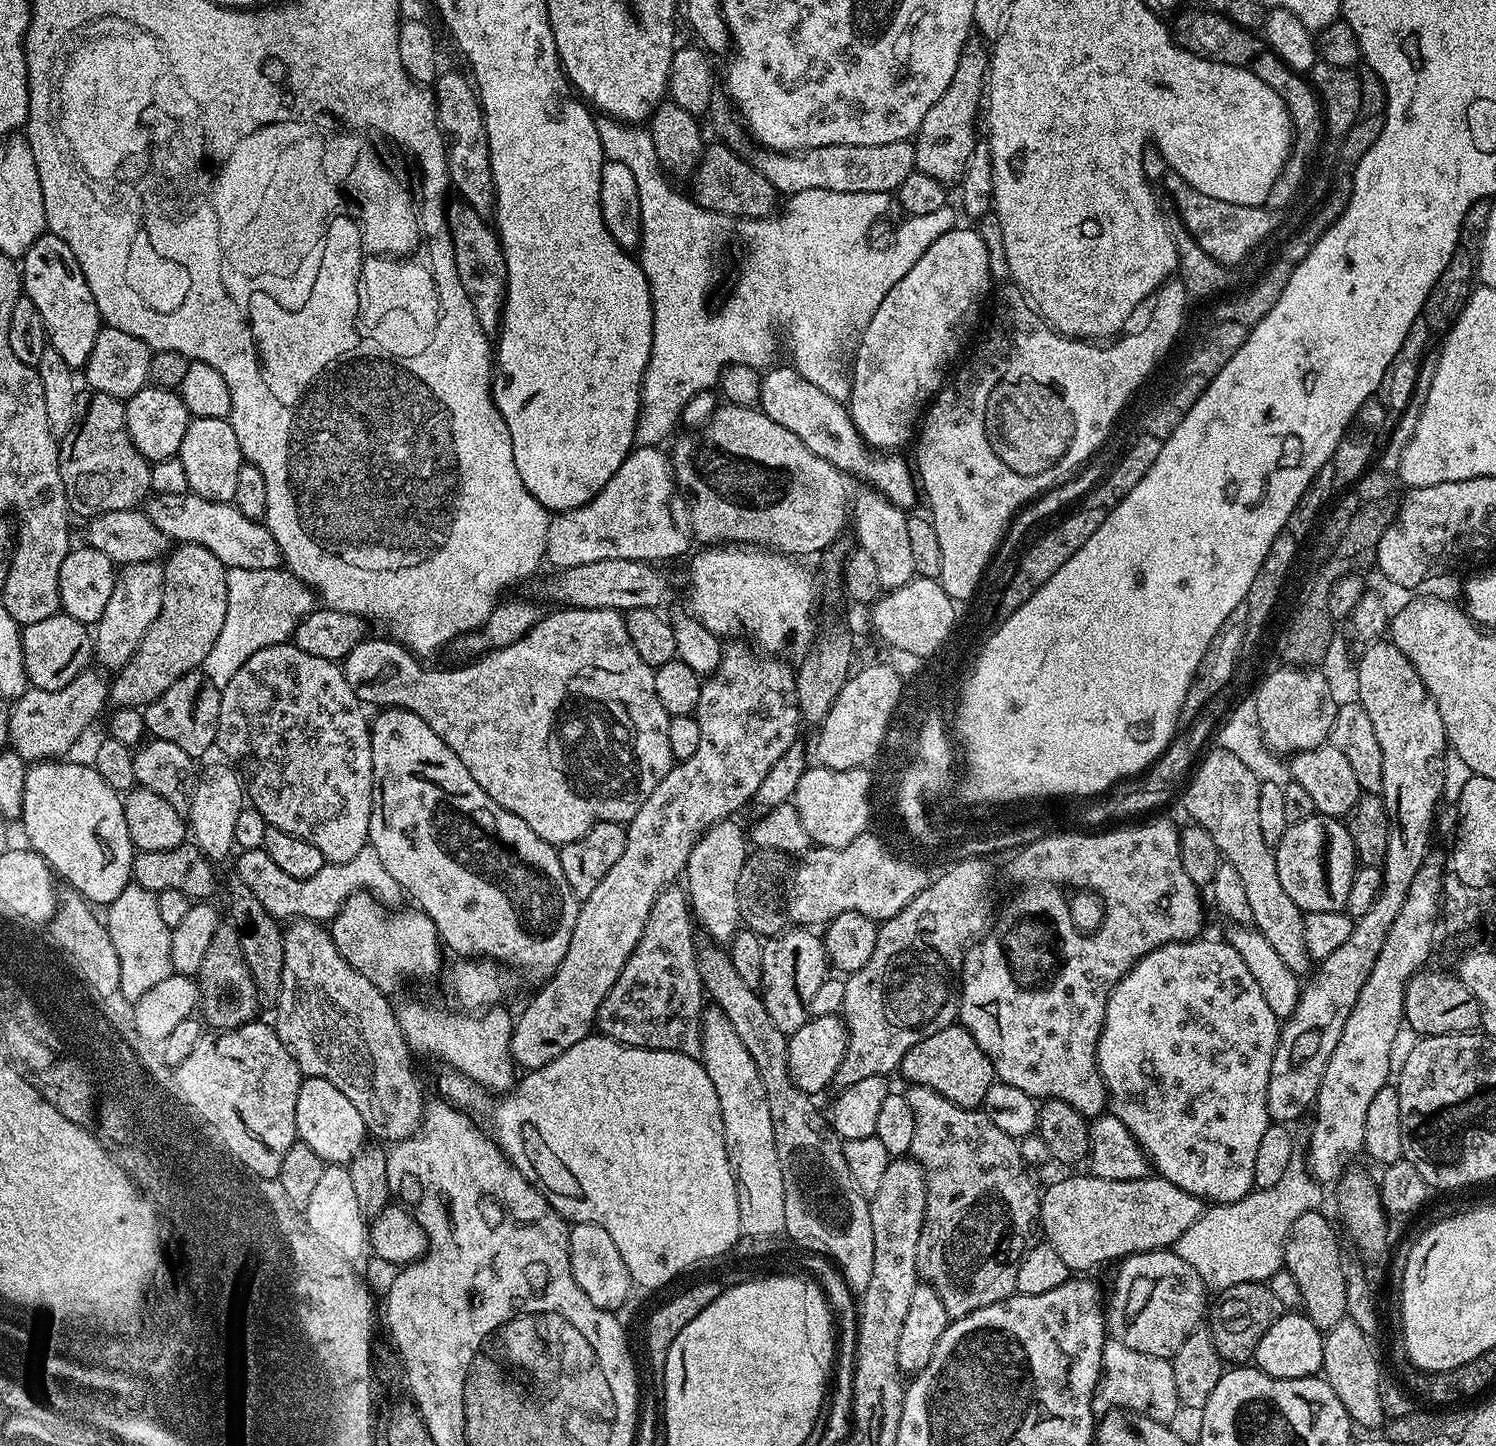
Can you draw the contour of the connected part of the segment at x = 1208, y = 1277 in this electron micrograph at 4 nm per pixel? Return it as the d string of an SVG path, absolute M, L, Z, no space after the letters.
M1296 1154L1289 1162L1286 1174L1274 1186L1256 1188L1238 1202L1205 1207L1194 1226L1186 1230L1183 1241L1175 1245L1174 1251L1198 1270L1198 1278L1202 1278L1205 1289L1223 1290L1242 1282L1267 1282L1274 1273L1284 1268L1284 1240L1288 1237L1290 1226L1294 1226L1294 1218L1317 1211L1324 1200L1324 1192L1325 1189L1308 1175L1305 1157Z

